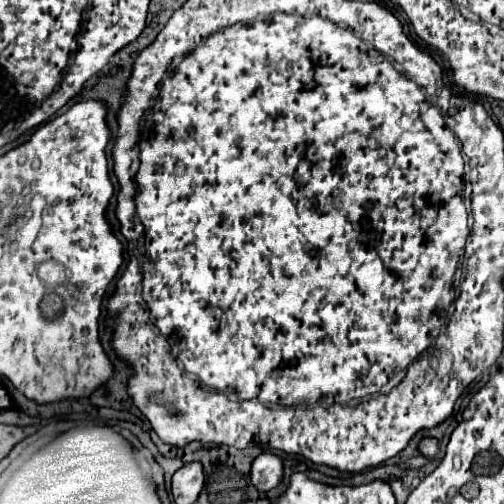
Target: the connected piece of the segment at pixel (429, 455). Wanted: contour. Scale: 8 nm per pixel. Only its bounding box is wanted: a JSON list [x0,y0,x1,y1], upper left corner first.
[418,437,440,459]

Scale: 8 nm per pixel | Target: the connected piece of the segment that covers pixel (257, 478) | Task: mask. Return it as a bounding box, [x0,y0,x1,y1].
[250,453,282,491]

